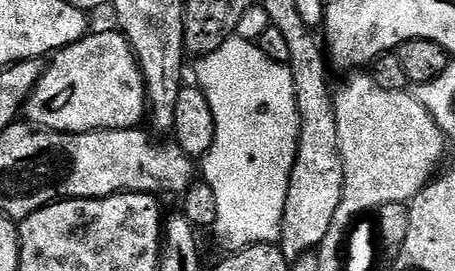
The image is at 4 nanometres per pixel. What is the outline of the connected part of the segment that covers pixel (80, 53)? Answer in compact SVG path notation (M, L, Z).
M91 31L84 39L53 53L49 63L26 100L24 116L33 127L47 132L100 132L111 128L137 128L147 119L146 83L132 46L121 32Z

